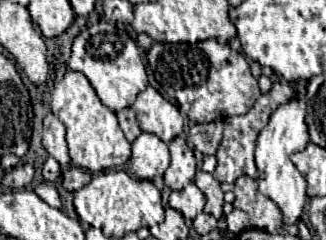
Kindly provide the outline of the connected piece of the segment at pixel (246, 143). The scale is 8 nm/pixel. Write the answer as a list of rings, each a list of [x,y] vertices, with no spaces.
[[[274,81],[270,93],[266,95],[260,95],[256,105],[246,113],[246,115],[238,115],[238,117],[228,117],[224,121],[224,137],[222,137],[222,143],[216,151],[216,159],[218,159],[218,165],[216,165],[216,171],[212,173],[220,183],[234,183],[238,177],[242,175],[248,175],[252,179],[258,179],[258,171],[256,171],[256,165],[254,165],[254,147],[256,147],[256,137],[258,133],[268,125],[268,119],[270,115],[284,103],[288,103],[290,99],[294,97],[294,89],[288,85],[288,83],[280,83],[280,81]]]

